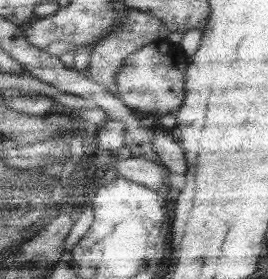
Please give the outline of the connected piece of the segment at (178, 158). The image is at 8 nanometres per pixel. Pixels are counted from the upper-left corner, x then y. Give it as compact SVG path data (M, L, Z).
M154 125L154 149L158 153L158 159L164 167L168 167L172 173L186 175L188 173L188 163L186 163L186 151L182 149L182 143L174 141L174 135L170 135L170 129Z

